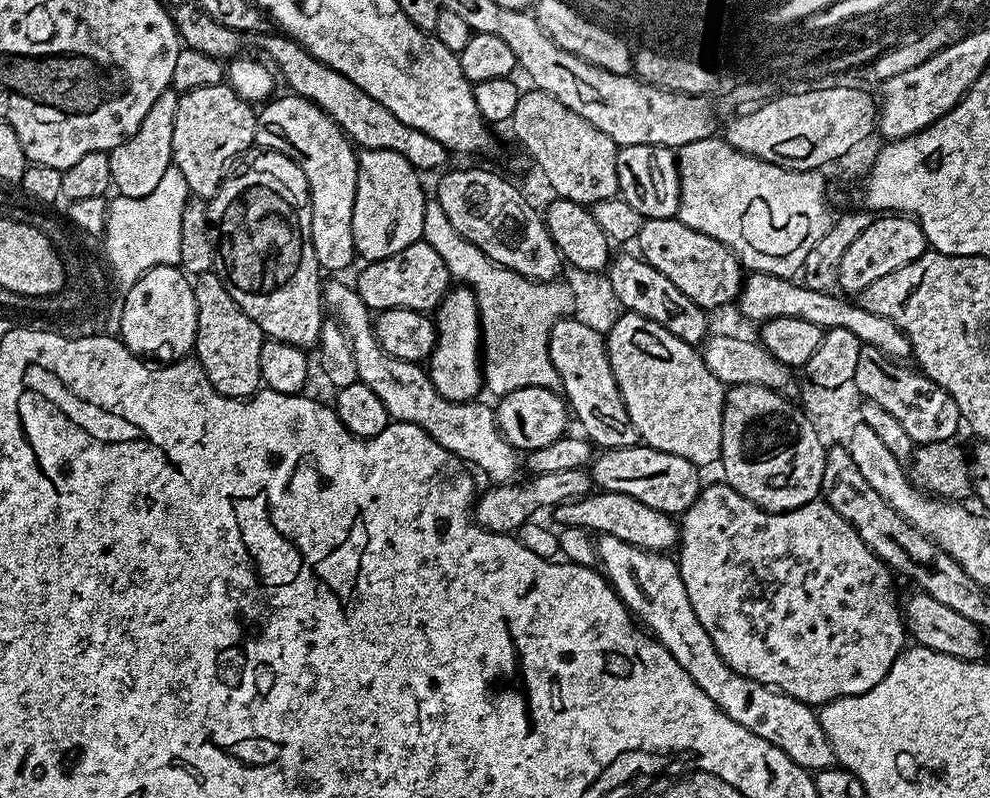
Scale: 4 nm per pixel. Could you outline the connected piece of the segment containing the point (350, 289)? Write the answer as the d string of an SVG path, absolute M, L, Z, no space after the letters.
M328 278L323 281L322 304L327 315L335 320L346 334L346 338L350 342L350 350L354 350L354 366L358 366L358 381L364 383L378 396L393 421L413 424L426 430L426 434L430 434L430 438L434 438L434 442L438 442L438 446L450 450L450 454L454 454L459 460L464 461L465 465L471 466L473 469L481 468L489 476L489 481L498 484L509 483L515 477L512 475L516 472L516 464L518 468L518 452L517 449L510 446L510 442L504 440L504 436L498 430L495 411L476 400L456 404L452 400L442 398L442 394L438 394L438 390L432 385L432 377L419 363L394 358L382 351L376 337L373 313L366 306L366 302L362 302L362 298L358 298L355 287L349 281L347 284L346 281L340 279L344 278Z

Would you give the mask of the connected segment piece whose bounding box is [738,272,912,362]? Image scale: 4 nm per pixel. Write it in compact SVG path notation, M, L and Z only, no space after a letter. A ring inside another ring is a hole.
M753 272L744 281L740 289L738 305L740 312L748 320L763 322L774 318L802 318L814 322L821 330L841 328L850 330L859 338L861 345L882 350L882 354L892 357L897 362L904 362L912 356L912 344L906 334L890 318L870 314L859 303L847 304L845 297L832 292L819 292L804 287L803 283L787 276L775 276L765 272Z

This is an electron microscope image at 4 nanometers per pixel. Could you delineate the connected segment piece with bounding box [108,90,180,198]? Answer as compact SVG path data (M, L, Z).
M175 91L164 92L150 106L146 118L142 118L142 126L138 126L136 133L126 142L113 148L108 153L110 174L115 191L122 196L142 198L162 182L162 174L173 167L172 147L174 146L174 114L178 114L180 96Z

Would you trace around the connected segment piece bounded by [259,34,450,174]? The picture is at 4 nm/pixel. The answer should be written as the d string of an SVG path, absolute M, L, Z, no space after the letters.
M283 34L275 35L261 35L259 37L259 39L261 38L260 44L264 47L265 54L263 53L263 55L278 69L283 83L284 80L288 83L287 91L317 104L344 131L345 136L352 141L357 149L394 150L394 154L402 154L402 158L406 158L406 162L410 162L424 174L427 174L431 168L443 169L449 163L447 160L450 159L450 153L442 146L442 142L438 142L434 138L430 138L430 134L422 134L422 130L414 130L414 126L406 126L406 122L394 118L394 114L390 114L390 110L386 110L386 106L382 106L382 102L374 102L374 98L370 98L370 94L366 94L366 90L362 90L362 86L354 86L354 82L350 82L350 78L346 78L346 74L338 74L338 70L334 70L330 66L326 66L326 62L314 58L314 54L307 52L295 40L289 40Z

